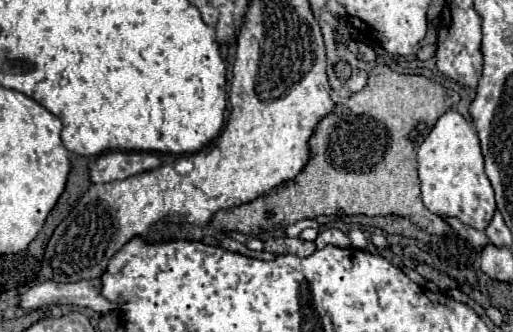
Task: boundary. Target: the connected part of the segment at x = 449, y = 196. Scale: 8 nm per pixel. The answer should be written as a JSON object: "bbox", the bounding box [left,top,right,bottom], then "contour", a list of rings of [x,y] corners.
{"bbox":[418,111,496,231],"contour":[[[446,111],[420,145],[418,173],[422,183],[422,201],[428,211],[440,217],[456,217],[480,231],[488,227],[496,211],[494,191],[484,173],[478,135],[458,111]]]}

